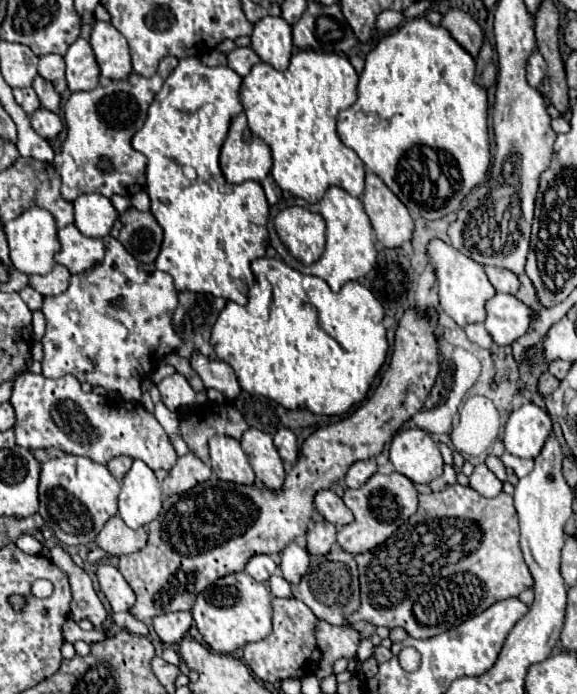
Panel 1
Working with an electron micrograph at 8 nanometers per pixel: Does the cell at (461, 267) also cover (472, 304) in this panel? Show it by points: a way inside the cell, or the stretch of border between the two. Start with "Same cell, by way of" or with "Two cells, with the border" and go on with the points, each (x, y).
Same cell, by way of (475, 286)

